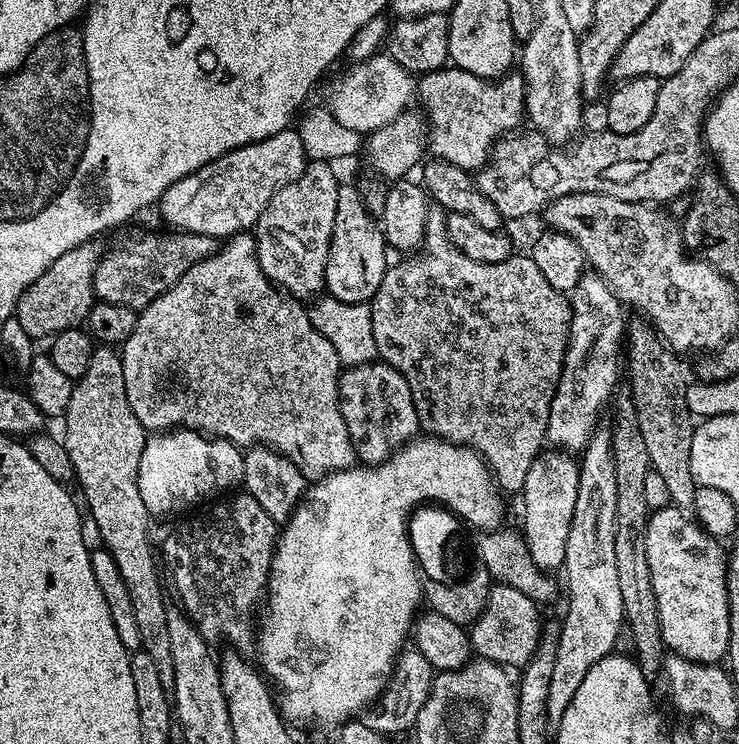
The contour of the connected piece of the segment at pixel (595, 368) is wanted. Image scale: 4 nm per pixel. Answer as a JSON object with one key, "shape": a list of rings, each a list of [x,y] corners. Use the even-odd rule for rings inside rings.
{"shape":[[[592,270],[585,271],[578,286],[570,293],[572,306],[572,321],[568,331],[568,349],[564,355],[562,374],[558,378],[558,386],[554,398],[550,402],[550,418],[548,419],[547,443],[556,450],[567,450],[569,453],[579,453],[590,442],[598,425],[601,423],[600,411],[604,403],[613,399],[617,391],[616,379],[622,376],[622,345],[626,340],[626,319],[624,320],[625,305],[606,286],[606,282]]]}

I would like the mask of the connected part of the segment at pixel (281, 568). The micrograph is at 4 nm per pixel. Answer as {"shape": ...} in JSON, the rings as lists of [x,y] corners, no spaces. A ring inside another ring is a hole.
{"shape":[[[427,434],[409,440],[389,460],[381,464],[353,466],[344,468],[340,472],[331,472],[329,476],[315,481],[299,497],[292,517],[278,532],[276,553],[272,556],[272,569],[268,575],[268,590],[262,604],[262,615],[258,620],[258,635],[254,640],[254,648],[260,651],[261,665],[259,664],[259,667],[263,675],[274,685],[275,691],[279,693],[278,711],[285,721],[297,720],[300,724],[339,726],[345,720],[359,717],[365,710],[373,707],[388,687],[388,681],[392,678],[392,669],[396,667],[396,657],[405,651],[413,625],[416,624],[418,613],[422,608],[422,573],[417,565],[416,556],[412,553],[412,543],[408,537],[408,519],[414,515],[416,509],[421,506],[446,508],[452,515],[460,517],[461,521],[469,525],[472,523],[474,527],[480,528],[481,533],[485,533],[505,523],[503,499],[505,500],[505,497],[497,488],[487,464],[475,450],[466,448],[462,444],[452,444],[449,440],[440,439],[439,436]]]}

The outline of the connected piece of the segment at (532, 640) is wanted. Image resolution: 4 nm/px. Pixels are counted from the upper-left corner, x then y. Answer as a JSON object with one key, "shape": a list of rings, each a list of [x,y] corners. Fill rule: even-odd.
{"shape":[[[493,583],[484,612],[470,626],[472,650],[477,657],[492,660],[509,670],[522,670],[534,658],[542,639],[537,601],[509,584]]]}

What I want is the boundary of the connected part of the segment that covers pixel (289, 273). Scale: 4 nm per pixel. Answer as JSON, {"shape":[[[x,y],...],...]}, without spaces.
{"shape":[[[322,160],[305,163],[302,174],[298,174],[294,182],[284,184],[274,198],[270,198],[254,229],[256,257],[262,270],[273,284],[301,302],[311,301],[325,291],[326,258],[341,185],[332,168],[335,167],[331,163]]]}

